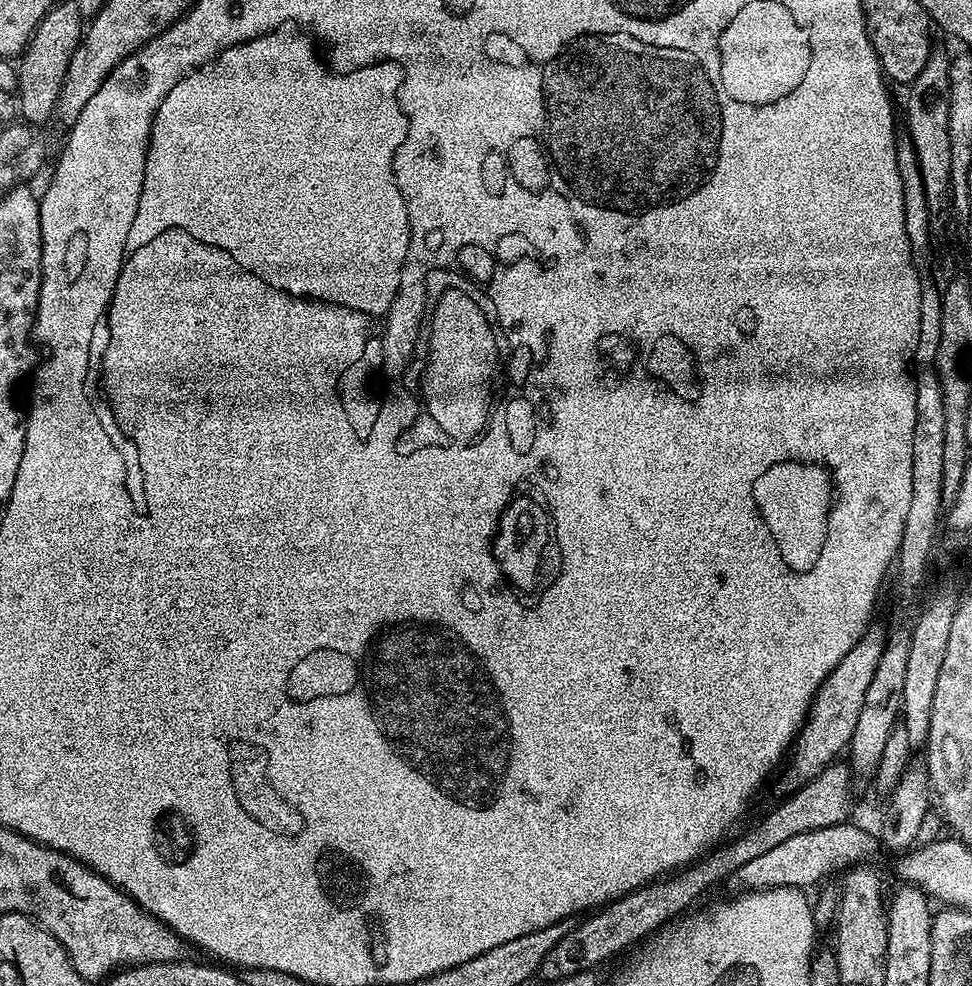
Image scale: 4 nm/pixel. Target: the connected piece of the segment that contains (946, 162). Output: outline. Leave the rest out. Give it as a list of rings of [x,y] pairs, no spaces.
[[[934,52],[929,56],[923,67],[922,73],[918,74],[911,85],[909,85],[908,98],[906,100],[906,132],[908,139],[918,154],[919,170],[922,172],[923,189],[926,190],[927,204],[934,212],[945,208],[950,196],[950,138],[949,138],[949,72],[951,57],[946,54]]]

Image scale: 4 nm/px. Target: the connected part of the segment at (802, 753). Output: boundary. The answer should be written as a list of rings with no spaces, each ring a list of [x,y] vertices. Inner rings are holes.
[[[865,628],[850,654],[846,654],[846,658],[842,658],[842,662],[838,662],[838,666],[834,666],[834,670],[830,670],[828,677],[820,684],[808,708],[808,715],[804,717],[804,727],[796,733],[792,742],[788,769],[784,772],[784,780],[789,784],[789,789],[795,790],[818,778],[818,774],[822,774],[822,770],[826,770],[839,757],[836,755],[849,747],[858,723],[858,714],[865,701],[866,690],[873,681],[879,658],[883,654],[885,637],[884,628]]]

